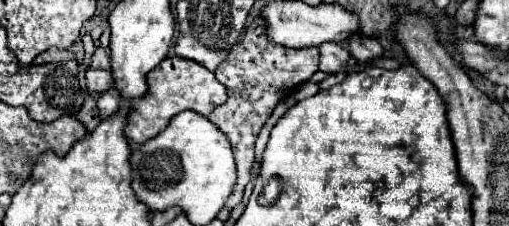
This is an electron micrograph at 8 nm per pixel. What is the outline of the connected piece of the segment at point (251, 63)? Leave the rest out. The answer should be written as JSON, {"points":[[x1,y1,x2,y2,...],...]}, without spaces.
{"points":[[256,16,252,24,246,28,242,40,232,46,228,52,228,58,220,62,218,70,214,72,216,78,226,86,228,90,228,100,218,106,208,120,214,122,216,128,220,128,224,134,228,134,228,140,232,142,234,148,234,158,236,158,236,186,232,188,232,194,226,202,228,210,234,210,238,202,242,200,244,188,250,180,250,170,254,164,254,142,270,114,274,112,276,104,294,94,300,84,310,80,318,72,318,48,312,46,308,50,288,50,286,46,280,46,272,42,264,30,264,18]]}

